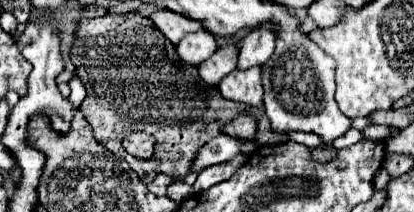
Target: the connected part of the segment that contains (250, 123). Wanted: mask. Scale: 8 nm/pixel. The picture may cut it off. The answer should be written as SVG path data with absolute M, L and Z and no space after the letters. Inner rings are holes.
M239 115L229 125L223 127L223 133L235 139L253 139L257 131L257 121L251 115Z

